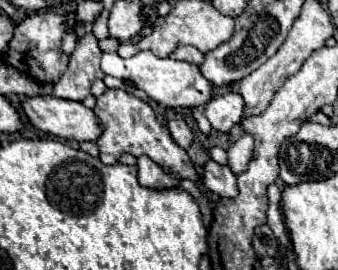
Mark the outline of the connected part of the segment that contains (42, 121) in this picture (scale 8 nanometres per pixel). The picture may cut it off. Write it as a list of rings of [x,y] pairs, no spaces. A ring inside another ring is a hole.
[[[36,95],[22,101],[22,111],[38,131],[56,137],[76,139],[80,143],[96,141],[96,137],[102,133],[94,111],[86,109],[78,101],[66,101],[52,95]]]

